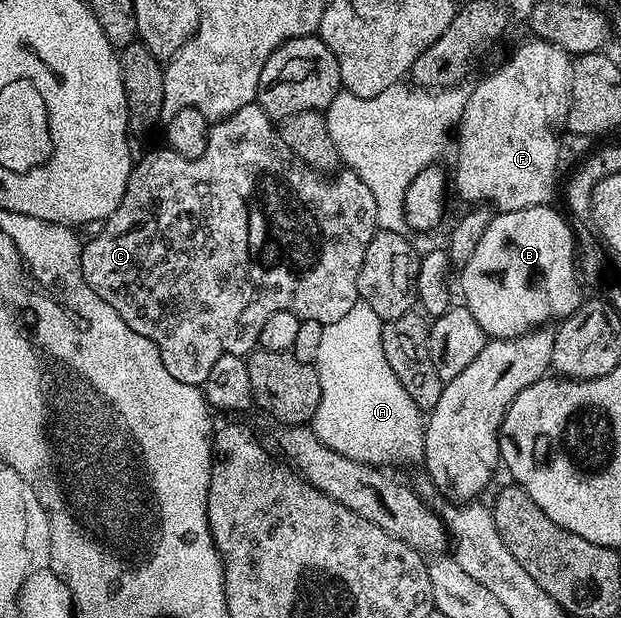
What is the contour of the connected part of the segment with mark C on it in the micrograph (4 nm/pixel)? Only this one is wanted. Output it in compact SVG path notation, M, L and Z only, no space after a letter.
M257 101L244 105L244 109L236 109L236 113L229 115L227 119L219 119L211 126L210 136L208 137L208 149L204 149L204 153L200 153L200 157L195 159L185 159L180 157L169 147L159 146L159 151L150 151L142 160L135 162L130 169L128 177L128 185L124 197L120 201L120 205L116 205L114 212L108 216L101 224L99 233L95 239L86 239L82 248L82 272L86 278L86 284L95 291L104 301L108 301L108 305L112 305L112 309L116 309L118 316L124 321L124 325L128 325L128 329L136 329L136 333L140 333L140 337L148 337L148 341L152 341L160 349L160 357L164 361L164 369L168 369L168 373L172 373L172 377L176 377L176 381L184 381L184 385L192 385L193 387L202 387L205 384L208 373L212 373L212 365L216 365L216 361L220 361L222 355L241 355L243 357L250 354L251 351L258 347L258 338L260 337L260 329L264 329L264 321L268 321L268 317L272 317L272 313L277 311L287 311L288 313L296 313L296 317L303 321L318 323L317 325L325 325L332 321L340 321L340 317L344 317L344 313L348 313L348 309L352 309L352 305L356 305L360 300L358 298L358 278L360 277L360 265L364 265L364 249L368 249L368 241L372 241L374 232L379 230L376 221L376 201L372 197L372 193L368 189L368 185L364 185L364 181L360 181L360 177L355 171L342 169L333 176L334 179L329 183L329 178L323 177L319 172L306 167L298 160L296 153L292 153L292 149L288 149L288 145L284 145L284 141L280 137L278 127L275 120L268 117L268 113L264 113L264 109Z

